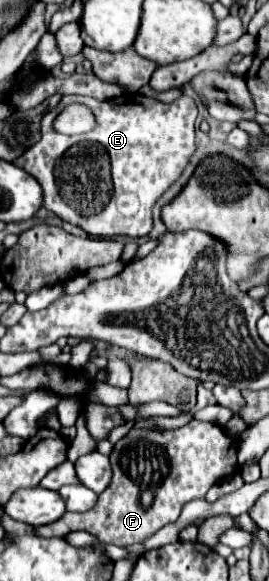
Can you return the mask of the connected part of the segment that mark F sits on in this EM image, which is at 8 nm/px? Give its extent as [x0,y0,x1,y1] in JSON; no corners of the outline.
[33,421,237,547]

